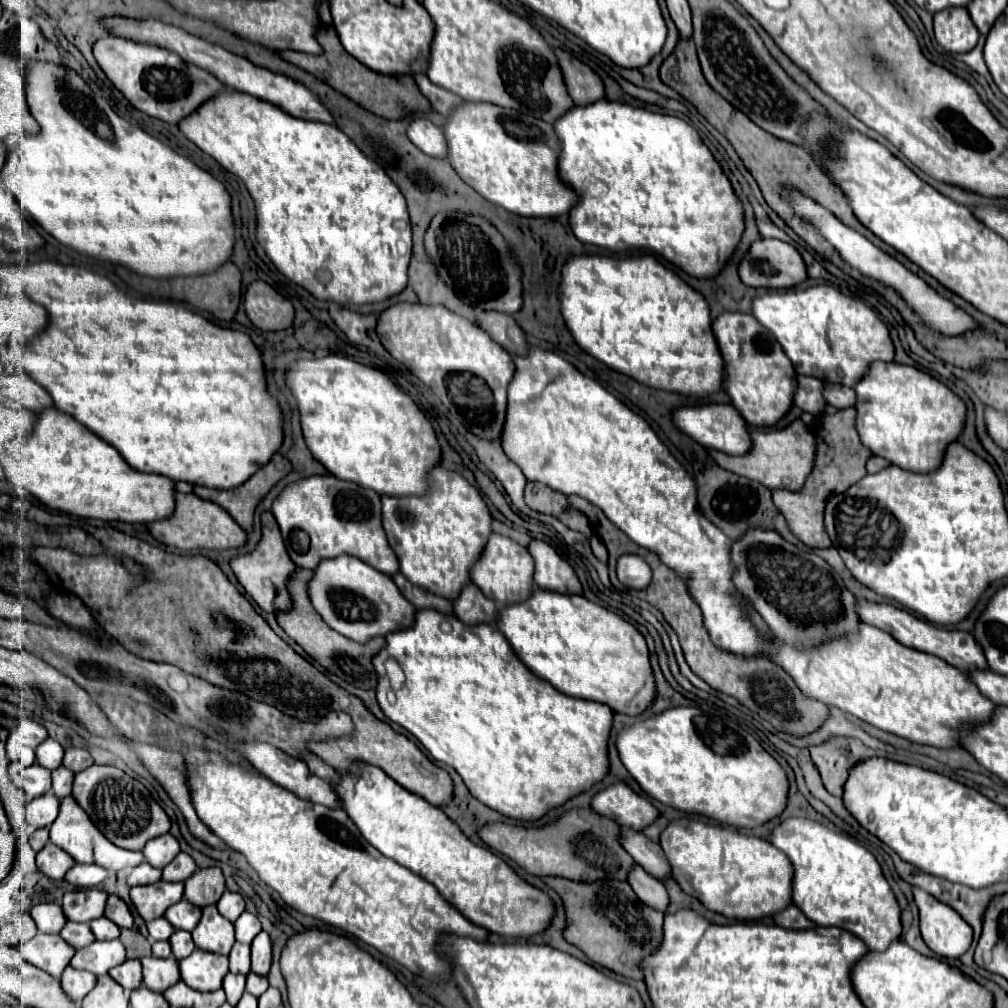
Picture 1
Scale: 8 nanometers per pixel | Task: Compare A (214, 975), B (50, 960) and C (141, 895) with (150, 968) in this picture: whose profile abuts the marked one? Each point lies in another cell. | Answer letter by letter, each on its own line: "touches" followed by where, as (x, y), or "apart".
A: touches (179, 971)
B: apart
C: apart

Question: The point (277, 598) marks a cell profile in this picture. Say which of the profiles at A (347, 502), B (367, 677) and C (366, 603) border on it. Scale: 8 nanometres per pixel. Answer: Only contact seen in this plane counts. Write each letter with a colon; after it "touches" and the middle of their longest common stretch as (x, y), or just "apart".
A: touches (279, 527)
B: touches (289, 595)
C: apart

